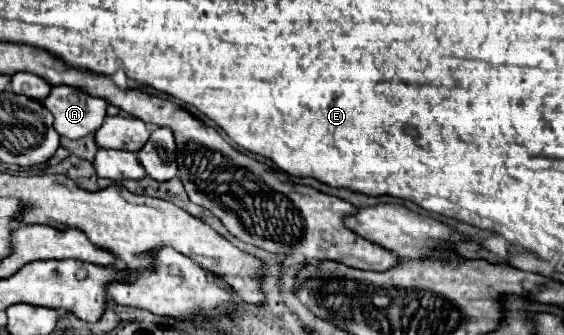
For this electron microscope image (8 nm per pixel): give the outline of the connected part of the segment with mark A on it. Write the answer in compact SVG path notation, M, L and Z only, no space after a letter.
M56 85L44 99L44 107L54 115L54 129L60 137L82 139L102 125L108 103L80 89Z

